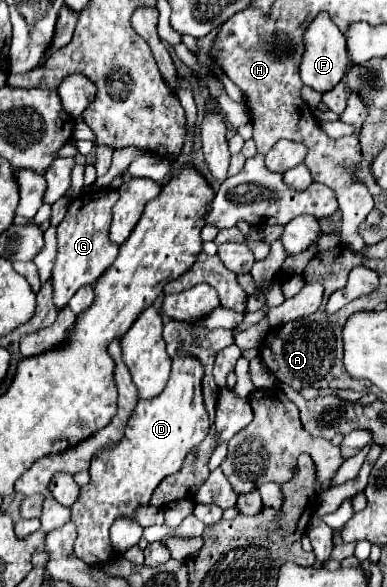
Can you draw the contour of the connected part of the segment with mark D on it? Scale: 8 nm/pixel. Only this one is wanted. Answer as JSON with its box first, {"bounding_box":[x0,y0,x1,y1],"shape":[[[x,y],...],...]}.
{"bounding_box":[70,353,210,563],"shape":[[[176,353],[172,359],[172,375],[164,391],[152,399],[138,401],[126,431],[124,441],[108,451],[100,451],[92,459],[90,483],[80,489],[76,503],[70,507],[72,523],[78,529],[74,545],[76,557],[84,563],[106,563],[114,557],[108,529],[116,517],[134,517],[138,505],[148,505],[152,491],[166,477],[182,467],[186,453],[198,445],[210,427],[208,411],[202,397],[204,365],[192,353]]]}

